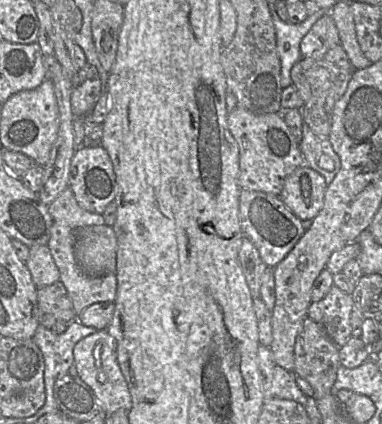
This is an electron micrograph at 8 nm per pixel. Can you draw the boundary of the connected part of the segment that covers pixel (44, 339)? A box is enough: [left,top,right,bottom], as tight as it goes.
[32,319,97,398]

